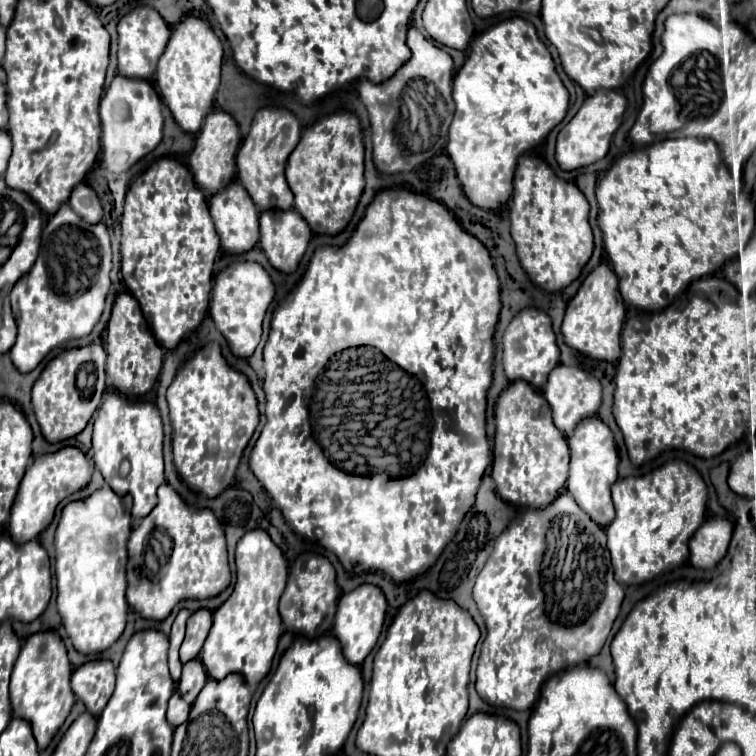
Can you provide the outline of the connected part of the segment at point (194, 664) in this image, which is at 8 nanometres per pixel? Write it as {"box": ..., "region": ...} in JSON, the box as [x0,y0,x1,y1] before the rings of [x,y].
{"box":[176,660,208,704],"region":[[[190,660],[188,664],[184,664],[182,668],[182,678],[180,678],[180,684],[176,686],[176,690],[180,692],[180,696],[188,702],[188,704],[194,704],[196,696],[200,694],[200,690],[204,688],[208,680],[208,674],[204,672],[204,666],[200,664],[200,660]]]}

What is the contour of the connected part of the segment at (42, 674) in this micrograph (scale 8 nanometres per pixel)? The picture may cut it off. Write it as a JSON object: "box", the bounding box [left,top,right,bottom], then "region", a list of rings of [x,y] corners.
{"box":[10,632,76,750],"region":[[[38,632],[30,636],[20,650],[10,680],[10,700],[16,718],[30,722],[32,734],[40,750],[46,750],[56,732],[66,722],[76,698],[70,688],[72,664],[66,654],[66,646],[56,632]]]}

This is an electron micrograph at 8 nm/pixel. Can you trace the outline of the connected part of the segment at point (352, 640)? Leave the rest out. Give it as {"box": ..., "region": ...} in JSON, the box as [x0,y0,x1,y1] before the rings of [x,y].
{"box":[334,584,386,666],"region":[[[362,584],[356,590],[342,594],[342,598],[338,600],[338,612],[336,612],[336,620],[334,620],[334,636],[338,638],[344,658],[354,664],[354,666],[362,666],[362,662],[366,660],[366,656],[374,650],[382,626],[384,626],[384,616],[386,616],[386,598],[382,594],[382,590],[378,586],[372,584]]]}

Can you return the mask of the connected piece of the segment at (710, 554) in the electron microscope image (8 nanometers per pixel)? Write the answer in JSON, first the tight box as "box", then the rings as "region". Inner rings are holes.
{"box":[690,518,732,570],"region":[[[708,518],[690,540],[690,562],[696,568],[712,570],[724,556],[732,536],[728,518]]]}

